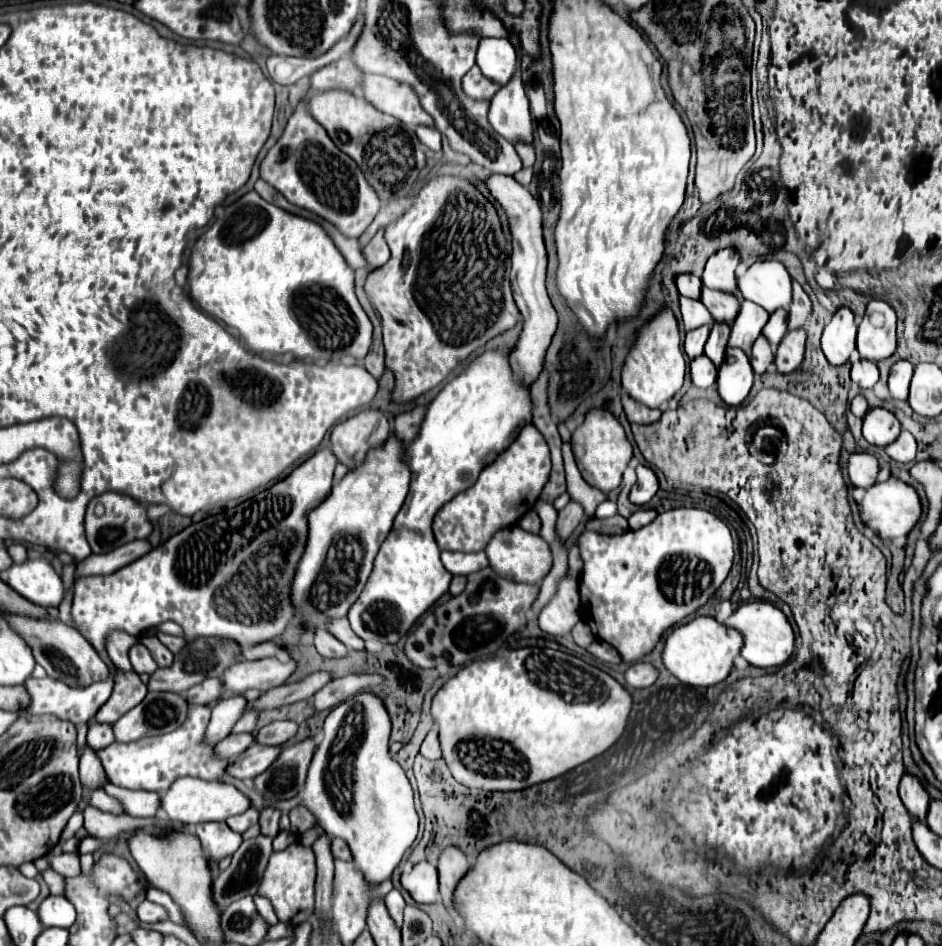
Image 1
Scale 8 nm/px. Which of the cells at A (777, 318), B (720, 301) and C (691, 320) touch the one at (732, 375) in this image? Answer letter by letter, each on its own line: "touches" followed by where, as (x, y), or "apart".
A: apart
B: apart
C: apart

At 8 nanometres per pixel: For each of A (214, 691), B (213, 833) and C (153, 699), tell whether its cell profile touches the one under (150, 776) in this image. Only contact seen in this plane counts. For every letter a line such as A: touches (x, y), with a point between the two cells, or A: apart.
A: touches (200, 703)
B: apart
C: touches (156, 735)

